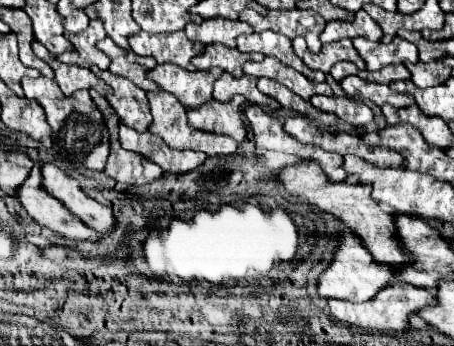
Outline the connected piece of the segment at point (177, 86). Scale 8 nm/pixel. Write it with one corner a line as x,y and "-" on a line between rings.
158,65
148,71
148,79
152,79
160,89
172,93
186,109
198,109
212,97
212,85
222,75
222,69
210,71
186,71
178,65

